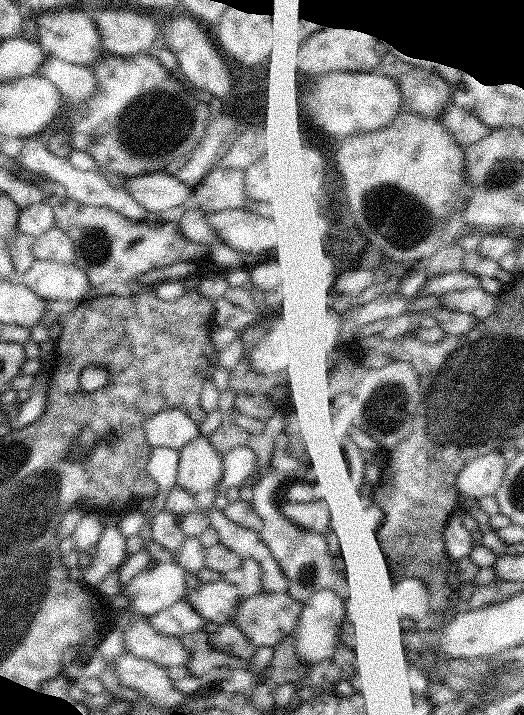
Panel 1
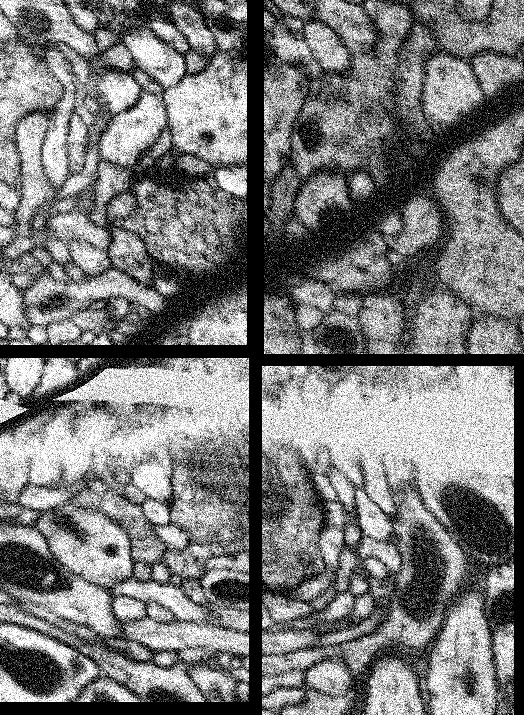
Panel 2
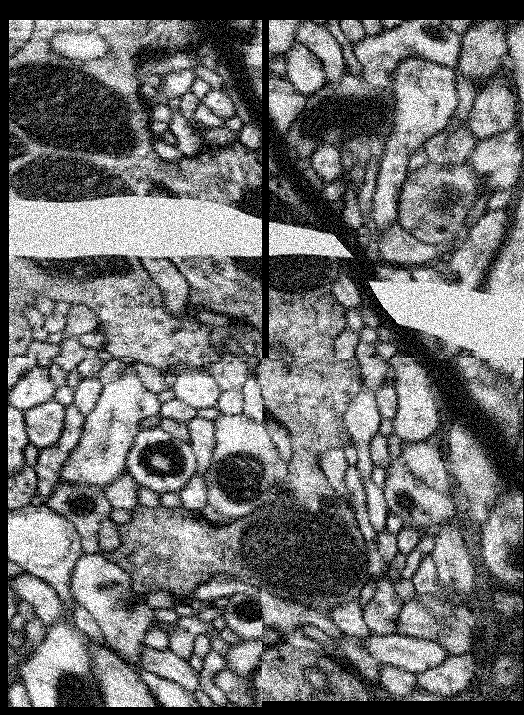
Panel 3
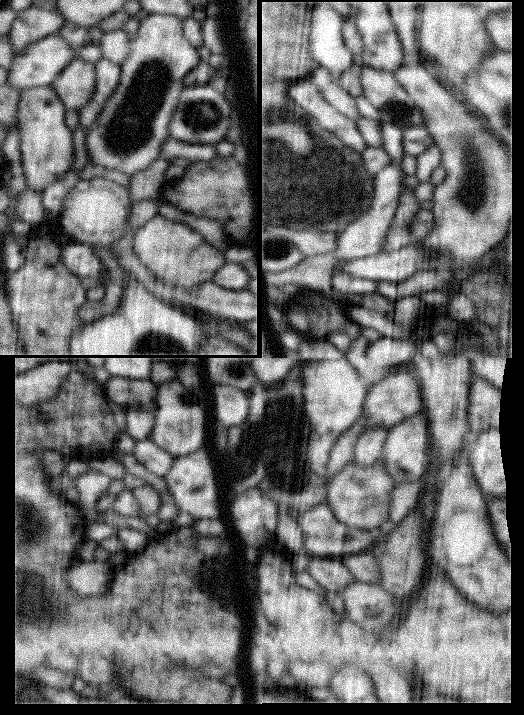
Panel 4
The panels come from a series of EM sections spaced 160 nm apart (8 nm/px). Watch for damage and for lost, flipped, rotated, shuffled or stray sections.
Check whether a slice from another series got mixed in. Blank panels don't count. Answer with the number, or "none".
none

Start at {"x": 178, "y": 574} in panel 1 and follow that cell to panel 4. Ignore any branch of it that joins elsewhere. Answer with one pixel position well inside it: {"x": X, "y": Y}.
{"x": 38, "y": 67}

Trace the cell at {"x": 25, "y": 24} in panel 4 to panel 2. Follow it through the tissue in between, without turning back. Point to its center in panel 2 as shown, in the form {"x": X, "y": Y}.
{"x": 3, "y": 299}

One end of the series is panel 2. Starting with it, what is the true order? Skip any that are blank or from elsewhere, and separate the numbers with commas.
2, 4, 3, 1

